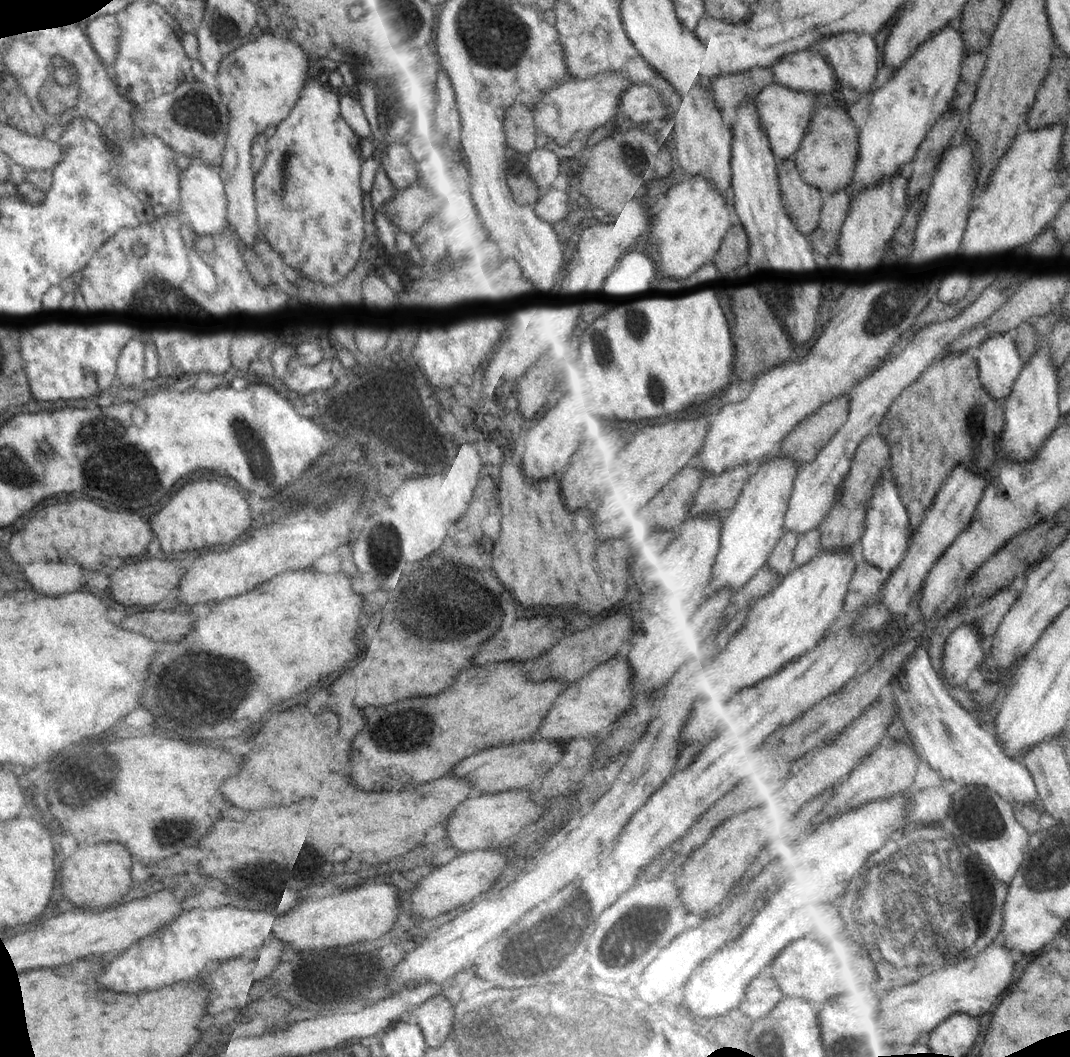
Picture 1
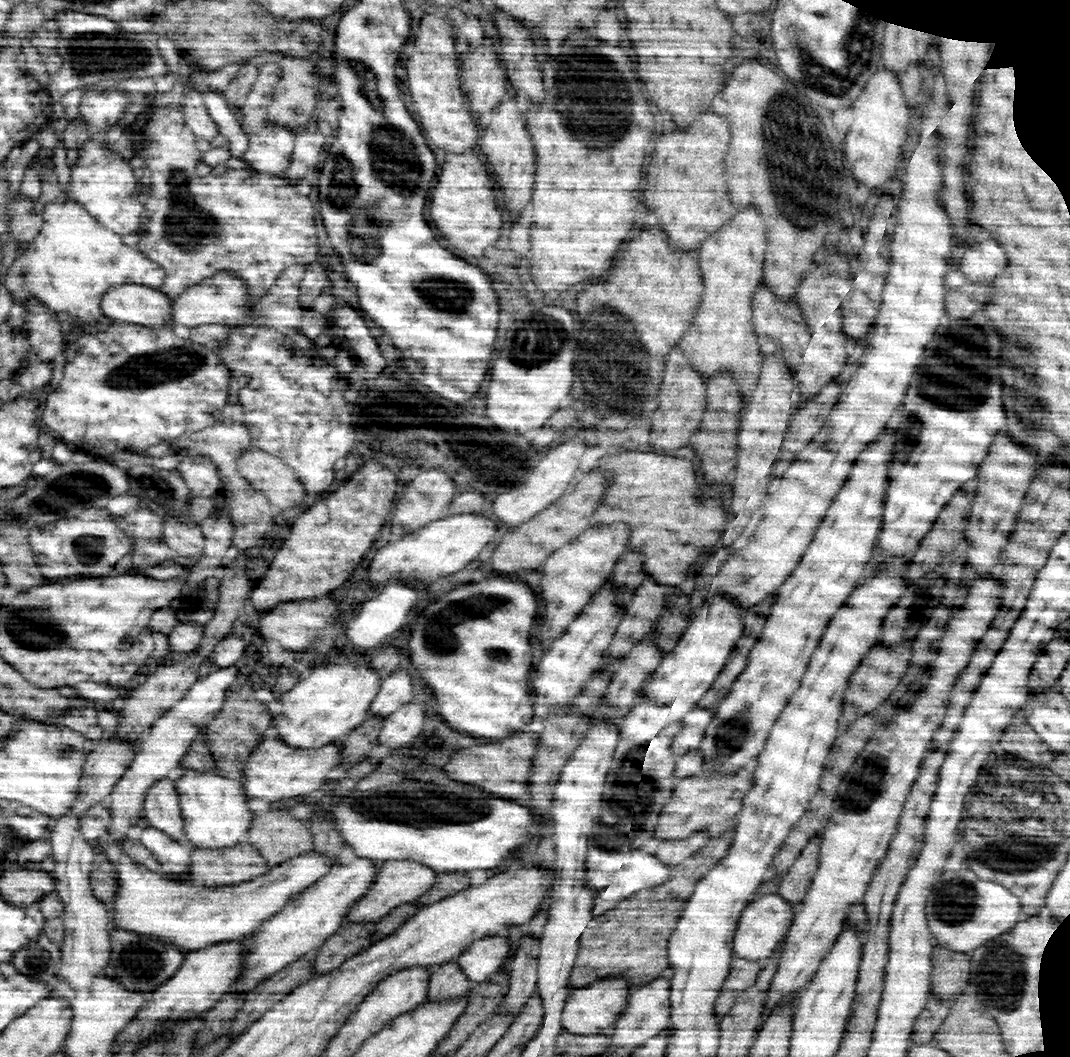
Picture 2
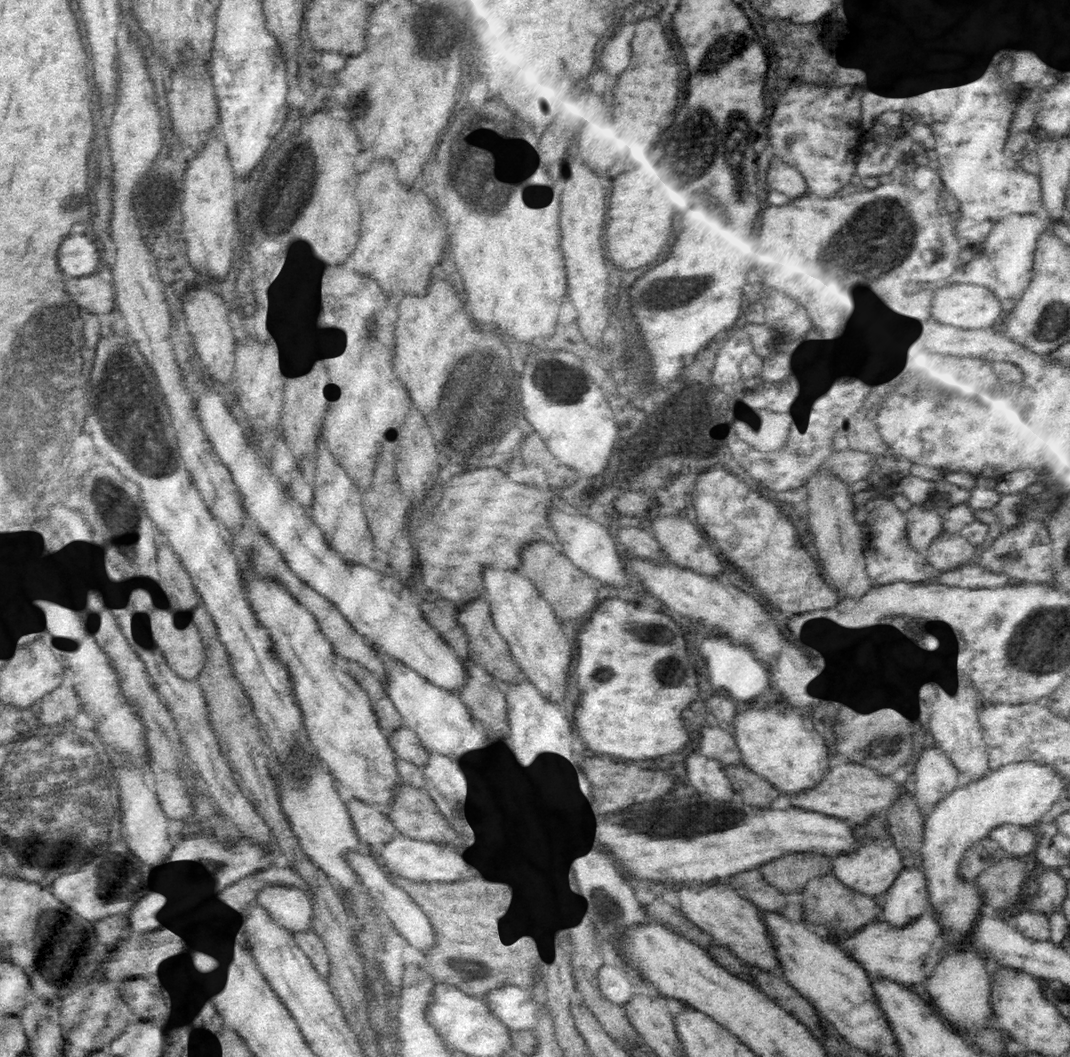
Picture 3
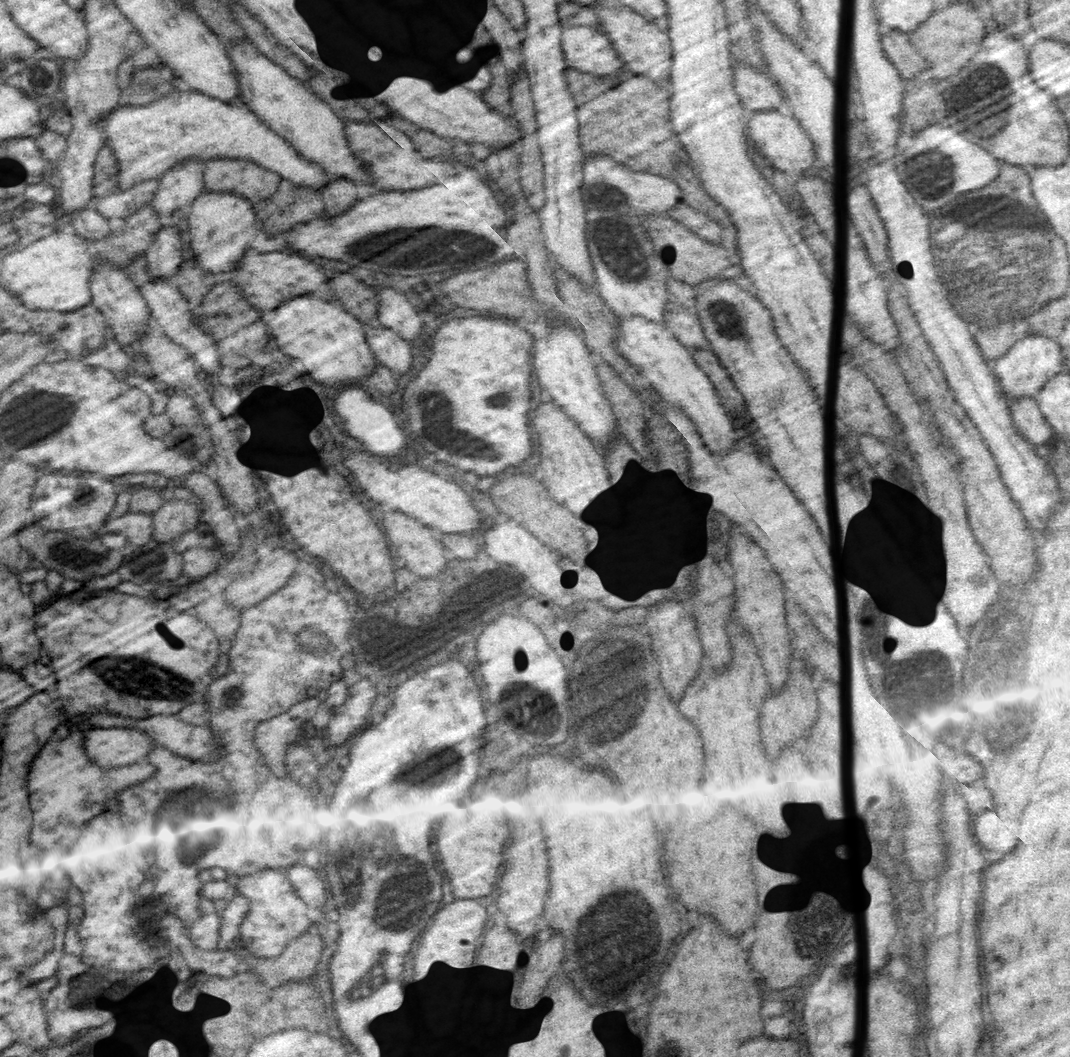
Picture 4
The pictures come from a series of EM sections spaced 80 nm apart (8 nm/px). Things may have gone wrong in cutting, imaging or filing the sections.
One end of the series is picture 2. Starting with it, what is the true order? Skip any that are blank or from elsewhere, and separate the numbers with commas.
2, 4, 3, 1

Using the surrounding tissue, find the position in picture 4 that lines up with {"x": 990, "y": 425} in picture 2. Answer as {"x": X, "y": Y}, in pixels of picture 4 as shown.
{"x": 958, "y": 647}

